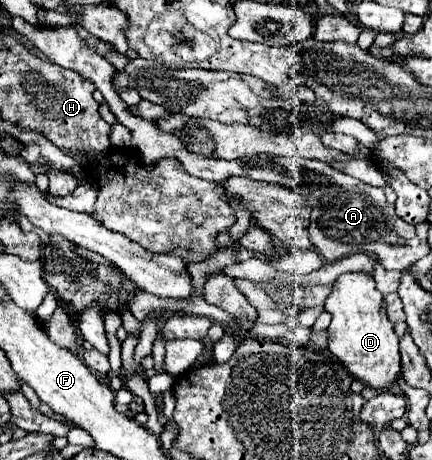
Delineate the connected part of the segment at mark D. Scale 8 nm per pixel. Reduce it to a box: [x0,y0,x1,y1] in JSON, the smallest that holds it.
[326,272,400,392]

